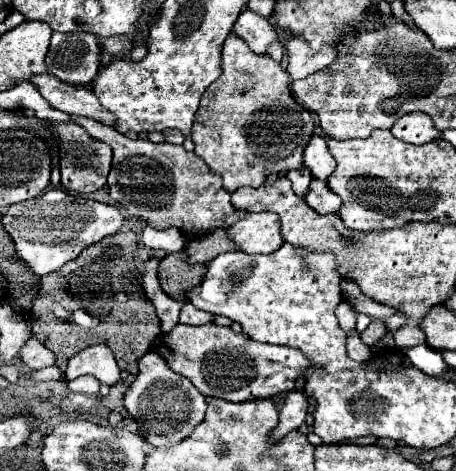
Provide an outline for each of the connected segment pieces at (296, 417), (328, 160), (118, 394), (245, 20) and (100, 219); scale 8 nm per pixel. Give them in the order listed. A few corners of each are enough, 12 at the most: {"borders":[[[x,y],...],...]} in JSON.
{"borders":[[[292,392],[272,432],[274,444],[298,430],[308,412],[304,392]],[[314,134],[304,150],[304,166],[328,182],[336,160],[328,144]],[[124,380],[110,388],[110,394],[102,398],[108,410],[116,410],[128,416],[122,396]],[[244,10],[232,34],[256,54],[268,54],[278,40],[276,28],[264,16]],[[60,188],[12,204],[2,226],[38,276],[116,234],[114,204]]]}

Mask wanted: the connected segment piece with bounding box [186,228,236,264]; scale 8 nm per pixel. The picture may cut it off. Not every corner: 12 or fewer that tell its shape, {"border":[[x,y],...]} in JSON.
{"border":[[224,228],[186,244],[188,262],[236,250]]}

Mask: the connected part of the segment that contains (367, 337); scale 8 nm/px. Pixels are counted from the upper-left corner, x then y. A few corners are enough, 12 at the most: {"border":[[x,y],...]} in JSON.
{"border":[[374,320],[360,336],[368,346],[378,342],[388,330]]}

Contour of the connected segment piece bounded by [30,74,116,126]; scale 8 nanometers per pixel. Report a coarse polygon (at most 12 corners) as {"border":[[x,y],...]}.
{"border":[[52,74],[32,76],[40,94],[68,116],[112,126],[90,88],[68,86]]}

